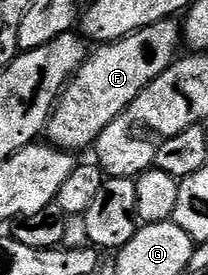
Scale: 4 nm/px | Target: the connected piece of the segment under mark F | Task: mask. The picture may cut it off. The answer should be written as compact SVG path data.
M167 19L152 23L152 27L144 27L119 41L99 44L95 48L98 50L87 56L58 96L44 130L49 144L67 151L89 150L98 140L100 131L104 131L104 127L108 127L108 123L112 123L112 119L116 119L116 115L120 115L120 111L124 111L124 107L128 107L128 103L132 103L148 83L174 64L180 53L178 41L180 45L183 37L179 22Z

